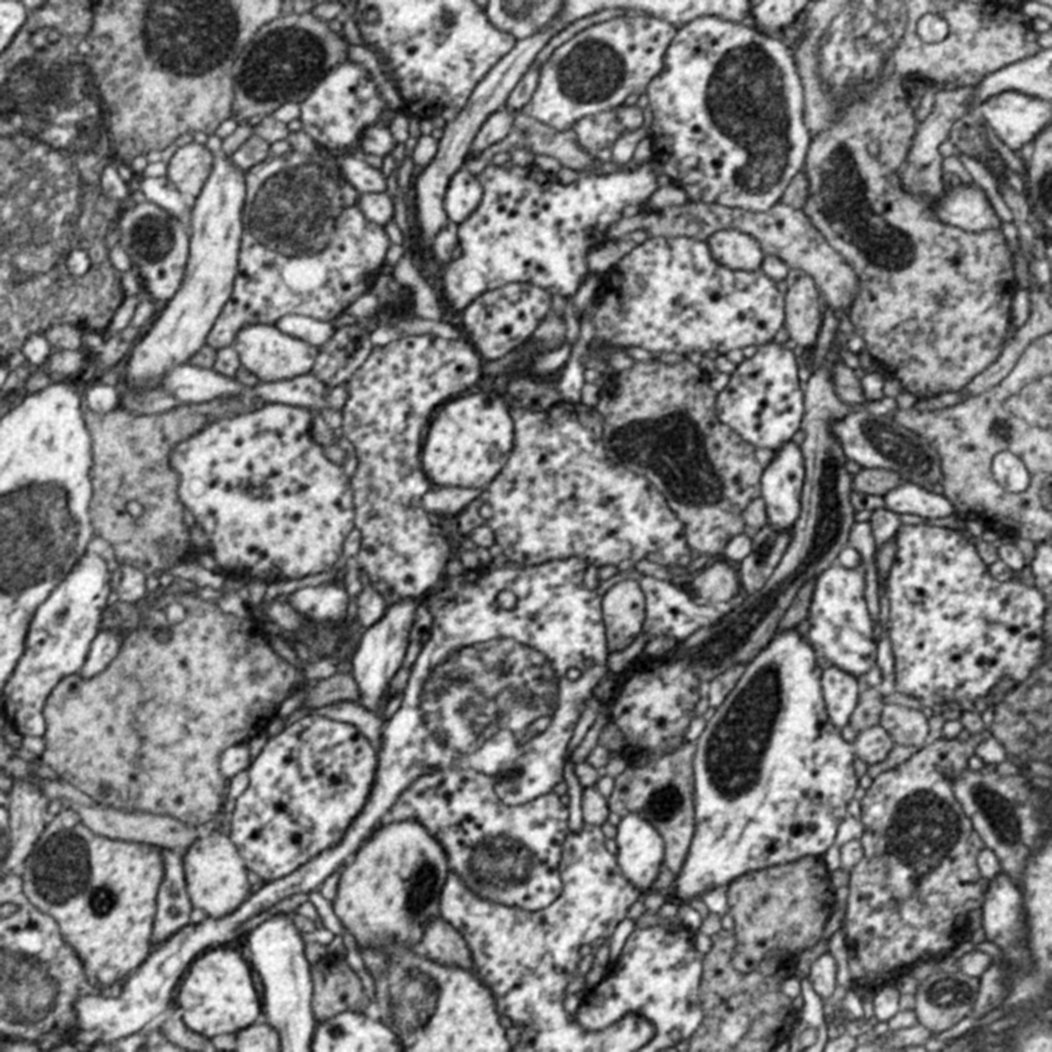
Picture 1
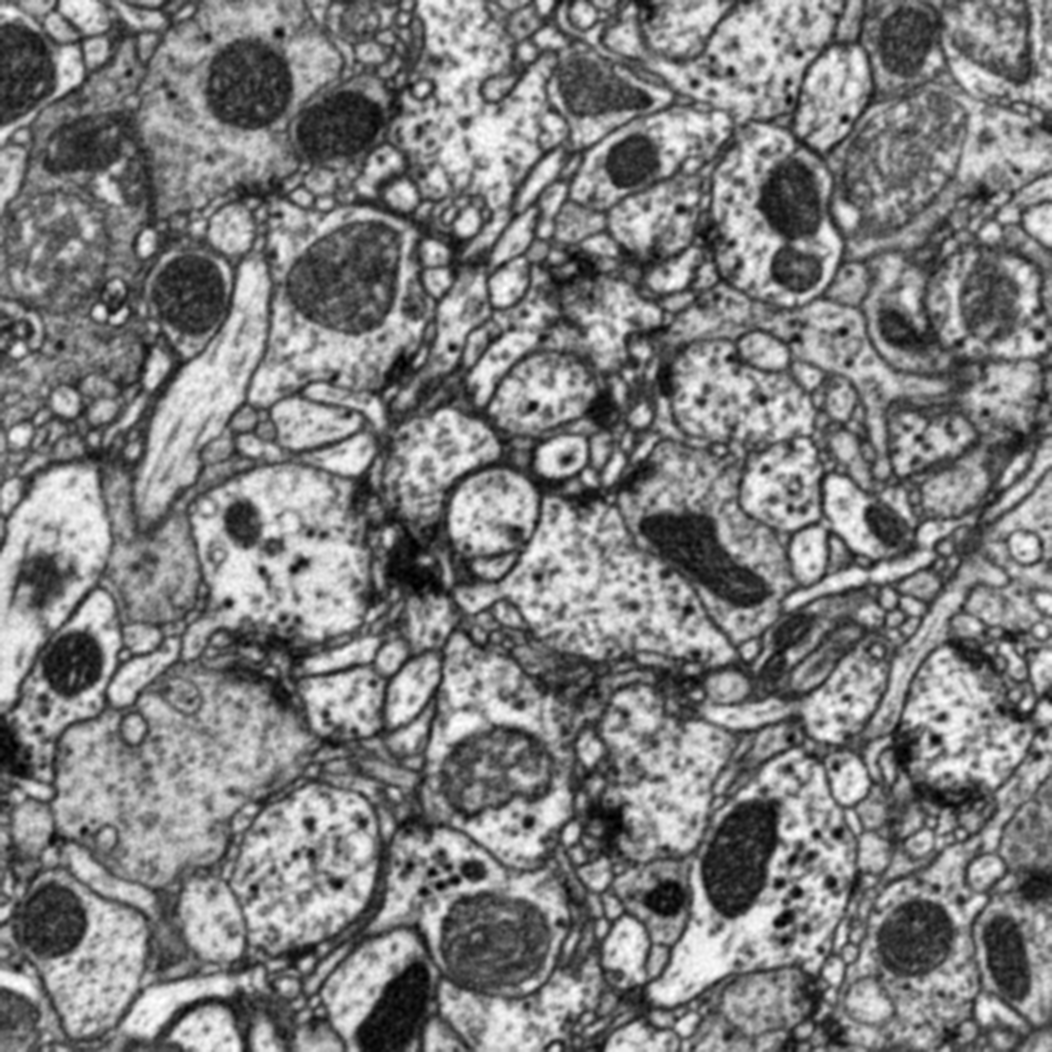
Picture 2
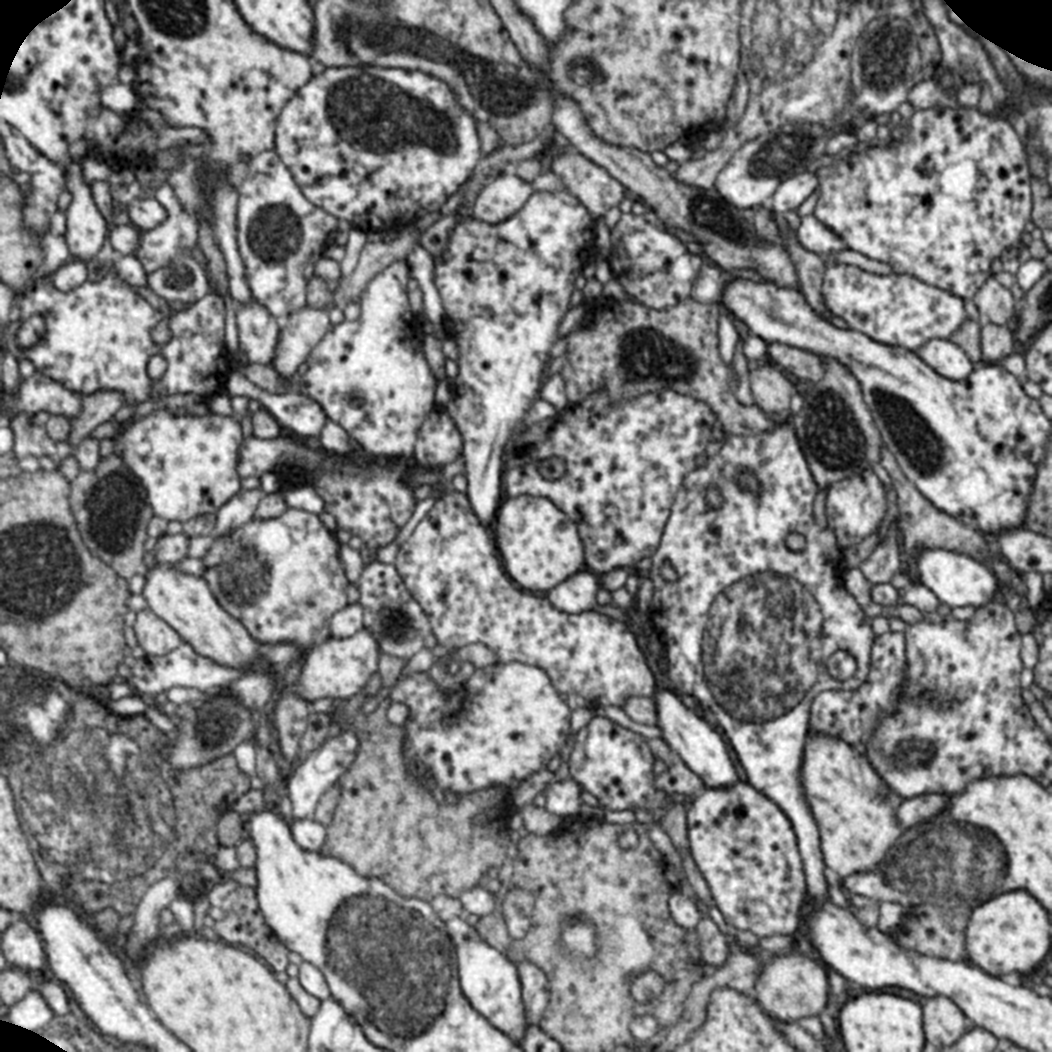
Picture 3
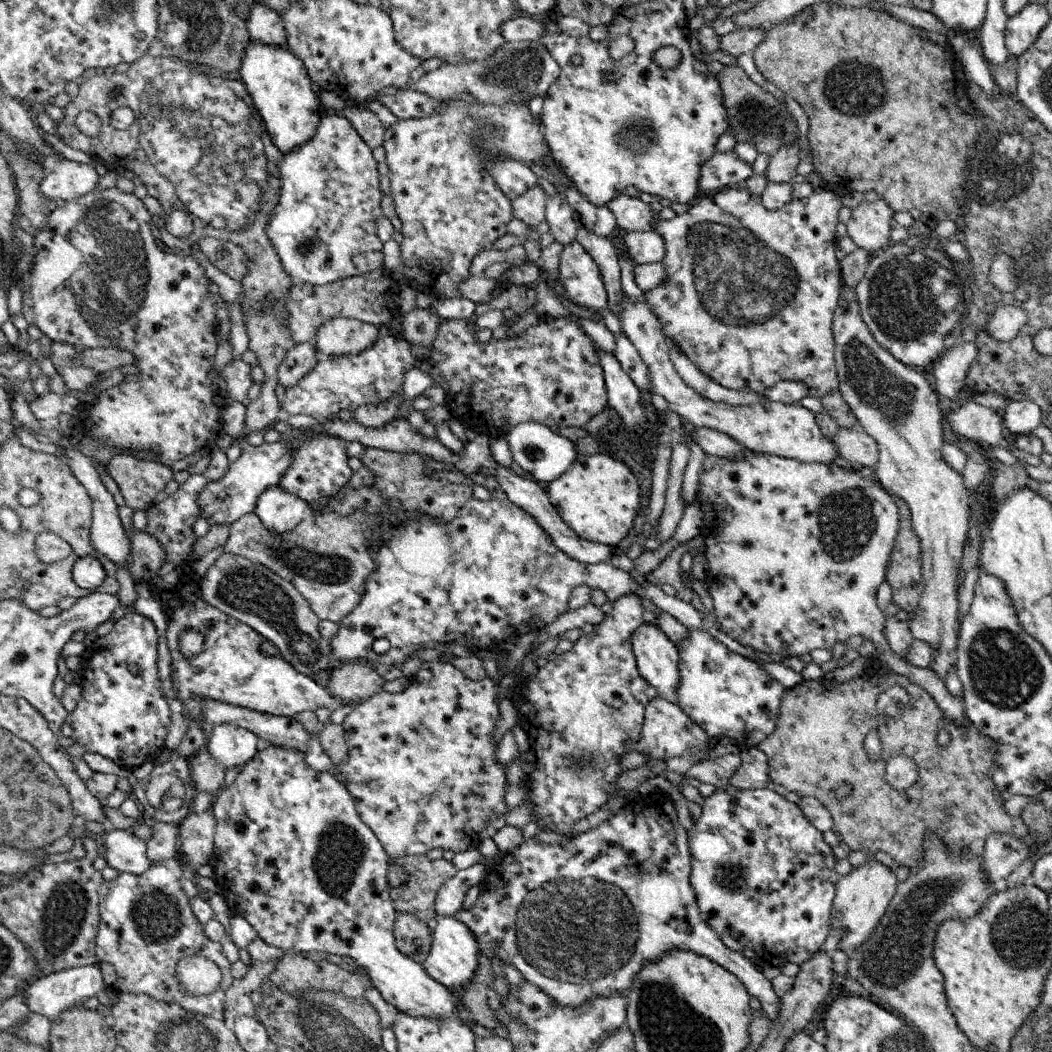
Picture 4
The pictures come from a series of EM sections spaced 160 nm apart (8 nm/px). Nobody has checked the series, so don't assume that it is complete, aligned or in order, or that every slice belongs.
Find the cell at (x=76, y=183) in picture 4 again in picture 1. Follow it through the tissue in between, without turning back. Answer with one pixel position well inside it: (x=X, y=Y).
(x=1017, y=118)

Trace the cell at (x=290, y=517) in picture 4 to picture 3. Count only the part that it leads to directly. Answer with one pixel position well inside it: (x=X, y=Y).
(x=973, y=448)

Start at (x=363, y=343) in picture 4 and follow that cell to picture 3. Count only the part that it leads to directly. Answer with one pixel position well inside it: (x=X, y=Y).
(x=501, y=198)

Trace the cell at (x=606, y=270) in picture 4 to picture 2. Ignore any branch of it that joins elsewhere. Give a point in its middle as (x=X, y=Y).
(x=515, y=240)

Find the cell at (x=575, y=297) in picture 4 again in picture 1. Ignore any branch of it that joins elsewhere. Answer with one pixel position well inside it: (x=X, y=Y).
(x=465, y=197)

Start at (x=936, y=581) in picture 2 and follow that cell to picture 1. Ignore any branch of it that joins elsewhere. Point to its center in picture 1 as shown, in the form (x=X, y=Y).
(x=880, y=482)

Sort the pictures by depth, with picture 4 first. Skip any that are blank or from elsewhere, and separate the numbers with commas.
4, 2, 1, 3

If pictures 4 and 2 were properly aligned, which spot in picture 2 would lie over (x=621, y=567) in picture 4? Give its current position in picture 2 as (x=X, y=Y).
(x=462, y=576)

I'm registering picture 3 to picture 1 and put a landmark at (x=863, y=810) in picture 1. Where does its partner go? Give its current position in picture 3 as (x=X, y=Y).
(x=1050, y=383)

